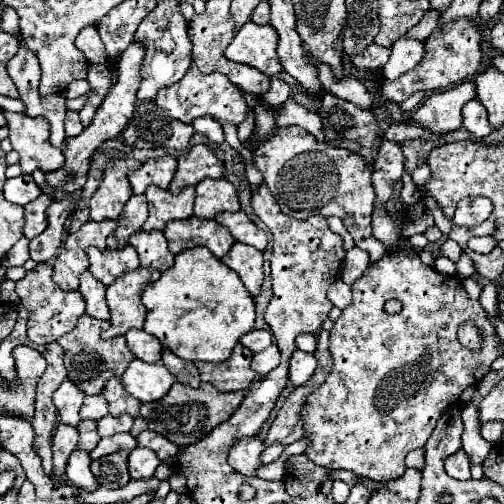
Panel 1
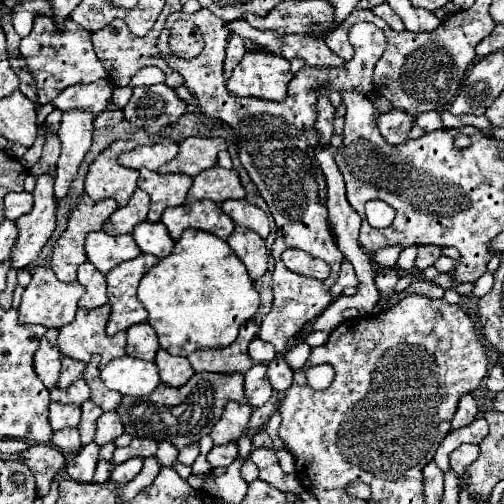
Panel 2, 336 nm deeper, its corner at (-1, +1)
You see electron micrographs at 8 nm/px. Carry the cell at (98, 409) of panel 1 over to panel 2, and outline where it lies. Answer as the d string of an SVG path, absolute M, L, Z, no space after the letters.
M77 379L71 383L71 387L59 389L57 385L51 389L51 399L59 403L73 403L73 405L83 405L83 401L89 399L89 387L83 379Z

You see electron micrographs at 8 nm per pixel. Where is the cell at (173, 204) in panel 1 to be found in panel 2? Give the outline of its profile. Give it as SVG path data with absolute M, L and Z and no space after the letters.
M141 169L141 177L137 181L137 187L151 195L151 207L149 207L147 221L159 221L161 213L167 207L183 205L191 183L193 183L193 179L183 173L161 175L157 171Z

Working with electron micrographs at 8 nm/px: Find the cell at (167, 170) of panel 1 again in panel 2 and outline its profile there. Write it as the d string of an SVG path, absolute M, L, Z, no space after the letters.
M163 139L159 143L137 145L133 151L121 153L117 161L123 167L131 167L131 169L147 167L151 171L157 171L163 163L171 161L175 155L177 155L177 143L173 139Z

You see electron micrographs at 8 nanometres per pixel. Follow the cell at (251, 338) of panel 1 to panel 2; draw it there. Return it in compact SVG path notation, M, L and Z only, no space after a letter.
M253 339L251 341L251 345L249 345L249 357L255 361L255 363L269 363L269 361L273 361L275 357L277 357L277 353L275 353L275 347L271 345L271 343L265 343L265 341L261 341L261 339Z

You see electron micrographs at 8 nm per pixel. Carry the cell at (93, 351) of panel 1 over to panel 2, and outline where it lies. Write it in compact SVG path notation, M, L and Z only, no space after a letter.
M109 305L95 309L79 309L75 319L59 329L59 349L63 355L87 363L91 355L101 355L101 367L125 355L125 333L107 337L105 325L109 319Z

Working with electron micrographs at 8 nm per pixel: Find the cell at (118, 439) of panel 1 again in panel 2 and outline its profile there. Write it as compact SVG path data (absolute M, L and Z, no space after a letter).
M97 443L81 447L81 451L67 461L67 465L65 465L67 475L79 483L91 483L93 471L97 465L97 457L99 457L99 445Z

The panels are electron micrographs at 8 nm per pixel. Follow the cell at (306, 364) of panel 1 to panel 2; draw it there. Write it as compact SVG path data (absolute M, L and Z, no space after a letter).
M277 357L269 363L267 379L275 391L287 391L293 383L293 371L289 369L289 365L285 363L283 357Z

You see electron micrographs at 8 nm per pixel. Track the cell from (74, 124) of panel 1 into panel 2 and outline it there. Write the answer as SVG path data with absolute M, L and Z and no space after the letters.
M107 109L107 111L101 111L93 123L95 129L101 129L101 127L113 127L117 125L119 121L123 121L123 111L121 109Z

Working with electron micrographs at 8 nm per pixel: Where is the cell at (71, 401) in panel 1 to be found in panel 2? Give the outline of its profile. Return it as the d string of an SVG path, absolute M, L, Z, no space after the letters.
M61 357L61 375L59 375L59 387L67 389L75 379L83 377L83 367L85 363L79 363L75 359L69 359L69 357Z

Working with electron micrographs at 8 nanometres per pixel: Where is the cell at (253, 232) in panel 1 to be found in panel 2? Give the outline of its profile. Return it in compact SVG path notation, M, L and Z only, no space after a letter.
M229 199L221 203L221 207L237 225L253 229L263 239L269 235L269 219L257 205L251 205L245 199Z

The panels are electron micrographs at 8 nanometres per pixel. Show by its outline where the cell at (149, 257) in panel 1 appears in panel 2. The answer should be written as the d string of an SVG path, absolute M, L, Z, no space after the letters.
M149 221L137 223L135 229L133 229L133 237L135 237L135 241L137 241L137 245L143 253L155 255L159 259L167 257L169 251L173 251L173 245L175 245L175 241L169 237L169 233L167 233L167 229L163 227L161 221L157 221L157 223L149 223Z

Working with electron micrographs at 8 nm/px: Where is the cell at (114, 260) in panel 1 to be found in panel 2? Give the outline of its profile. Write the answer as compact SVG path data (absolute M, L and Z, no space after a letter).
M95 231L89 233L85 239L85 253L87 259L103 273L107 275L107 271L111 271L115 265L135 259L141 249L137 247L133 235L117 235L111 237L105 231Z

